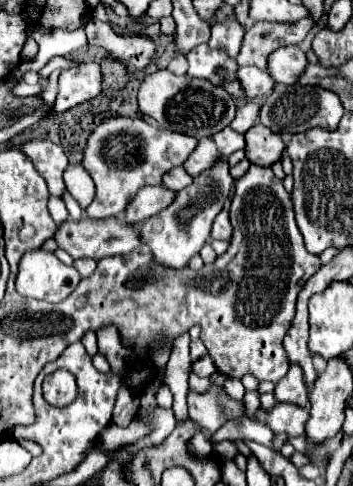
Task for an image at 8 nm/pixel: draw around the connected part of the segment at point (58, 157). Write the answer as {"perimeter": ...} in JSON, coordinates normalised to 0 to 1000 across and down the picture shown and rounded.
{"perimeter":[[[85,288],[74,292],[74,300],[62,300],[62,313],[74,313],[74,321],[96,333],[102,350],[136,374],[142,399],[176,403],[187,395],[176,358],[193,346],[193,325],[187,313],[176,313],[176,300],[153,300],[153,292],[130,288]]]}

